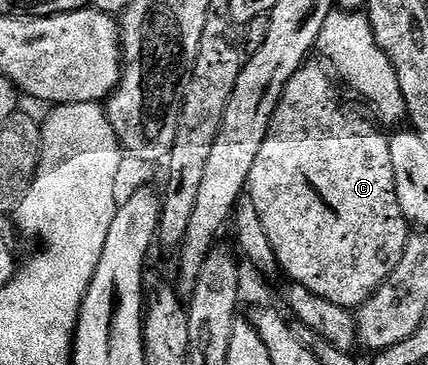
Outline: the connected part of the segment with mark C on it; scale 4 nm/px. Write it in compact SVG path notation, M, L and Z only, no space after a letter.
M315 59L309 60L301 65L300 70L290 79L290 83L286 83L286 91L274 111L266 143L262 143L262 151L258 151L254 167L250 167L246 193L254 203L254 208L258 210L262 228L266 230L266 236L270 239L270 247L274 247L276 262L279 263L283 276L288 276L289 282L306 287L314 295L322 295L322 299L330 299L330 303L338 303L338 307L356 311L376 294L378 287L392 274L394 267L402 263L402 251L406 251L410 226L402 215L402 207L398 207L398 195L394 187L394 163L390 159L388 137L380 134L366 118L355 117L354 114L344 110L344 105L340 102L340 93L336 90L337 82L329 66L324 65L319 65Z

